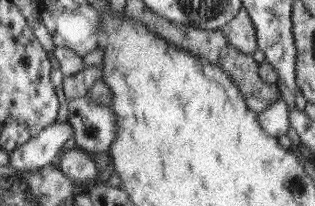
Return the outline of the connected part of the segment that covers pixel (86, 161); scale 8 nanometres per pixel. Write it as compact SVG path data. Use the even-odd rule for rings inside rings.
M80 148L64 150L59 154L59 169L78 185L90 187L96 178L92 155Z

